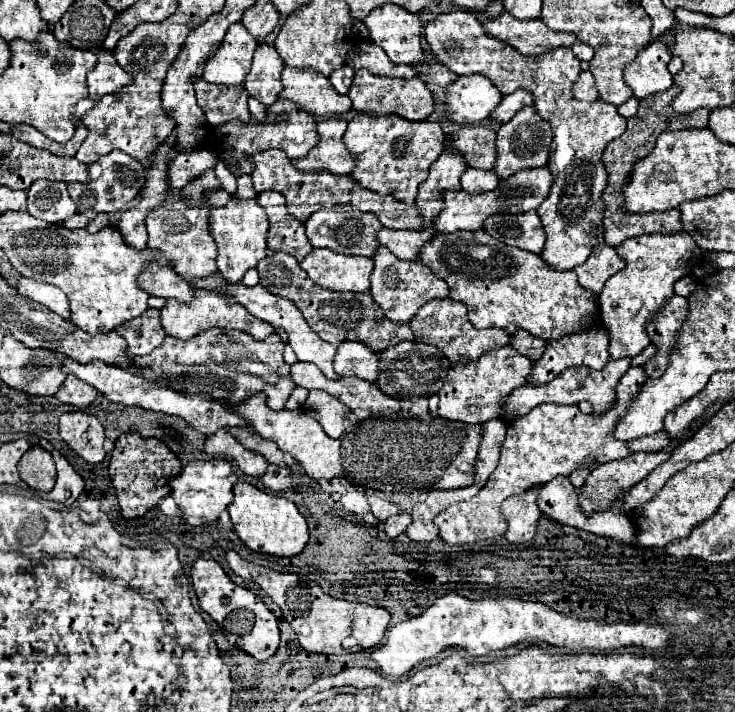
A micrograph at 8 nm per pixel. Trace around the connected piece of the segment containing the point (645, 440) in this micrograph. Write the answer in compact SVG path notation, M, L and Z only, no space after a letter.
M658 432L654 436L642 436L638 440L630 440L630 450L640 452L640 450L660 450L668 446L668 436L664 432Z

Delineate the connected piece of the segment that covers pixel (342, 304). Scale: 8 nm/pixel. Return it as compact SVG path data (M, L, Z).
M278 252L278 254L268 254L256 270L260 272L260 284L266 286L276 296L292 300L302 316L306 318L308 326L326 342L338 344L344 340L358 340L366 342L368 346L374 346L374 350L382 352L398 342L404 340L414 340L414 334L406 322L392 322L382 314L382 308L374 302L370 294L356 294L356 292L336 292L336 290L326 290L318 286L316 282L310 280L310 276L300 268L294 256Z

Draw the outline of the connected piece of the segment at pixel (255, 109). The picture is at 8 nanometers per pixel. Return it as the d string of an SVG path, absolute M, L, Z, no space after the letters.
M250 98L248 100L248 108L250 108L250 114L252 114L254 120L258 120L258 122L264 122L266 120L266 106L260 104L256 98Z

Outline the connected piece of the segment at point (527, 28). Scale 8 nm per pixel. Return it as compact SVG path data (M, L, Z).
M478 12L476 16L488 36L514 46L526 56L538 56L560 46L572 46L576 42L574 34L554 32L542 20L520 22L512 14L506 14L506 12L502 12L496 18L490 18L482 12Z

